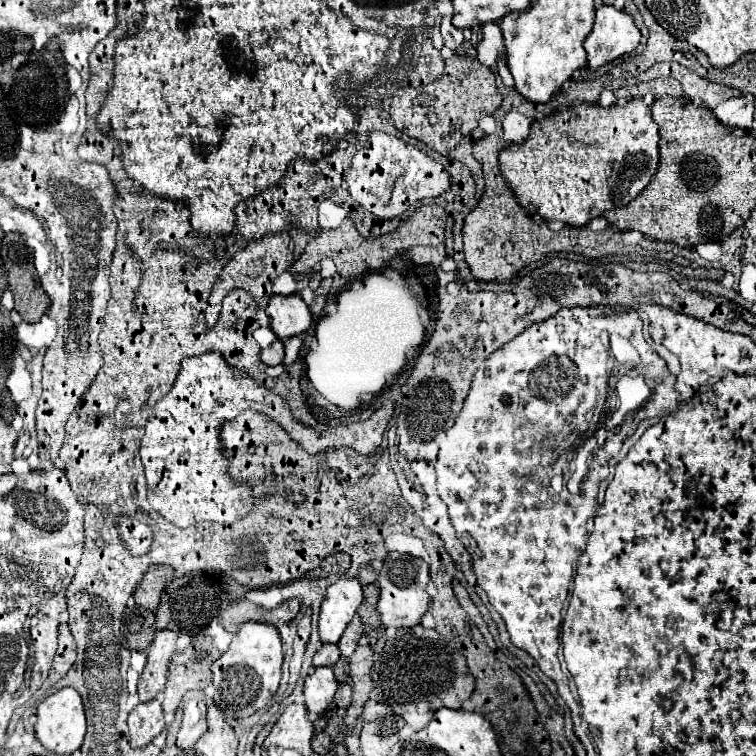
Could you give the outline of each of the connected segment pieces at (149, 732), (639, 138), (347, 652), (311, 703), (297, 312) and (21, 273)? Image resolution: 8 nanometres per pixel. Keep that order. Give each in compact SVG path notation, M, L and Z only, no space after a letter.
M157 699L139 703L127 717L131 747L142 748L165 729L163 709Z
M631 99L625 105L611 107L581 103L541 121L533 121L529 137L505 147L499 153L499 163L509 189L527 213L539 213L545 221L583 227L603 211L627 205L649 185L659 163L659 127L651 117L651 107L645 105L643 99Z
M355 615L349 621L349 627L343 631L343 635L341 635L339 643L337 643L343 659L349 659L353 655L353 651L355 651L355 647L357 647L357 643L359 643L361 637L363 637L363 625L359 621L359 615Z
M317 667L311 675L305 677L305 705L309 713L321 713L335 697L337 679L333 677L331 667Z
M273 295L265 313L279 339L305 333L311 325L311 311L299 295Z
M13 265L13 275L9 275L9 291L15 297L15 311L27 323L37 323L49 307L49 297L41 287L35 265Z

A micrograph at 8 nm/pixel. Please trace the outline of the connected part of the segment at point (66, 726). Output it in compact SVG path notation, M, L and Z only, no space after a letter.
M71 687L59 689L53 695L49 695L37 707L35 735L45 749L49 749L57 755L71 755L75 749L79 749L83 743L83 737L85 737L85 711L83 711L81 695L77 691L73 691Z

